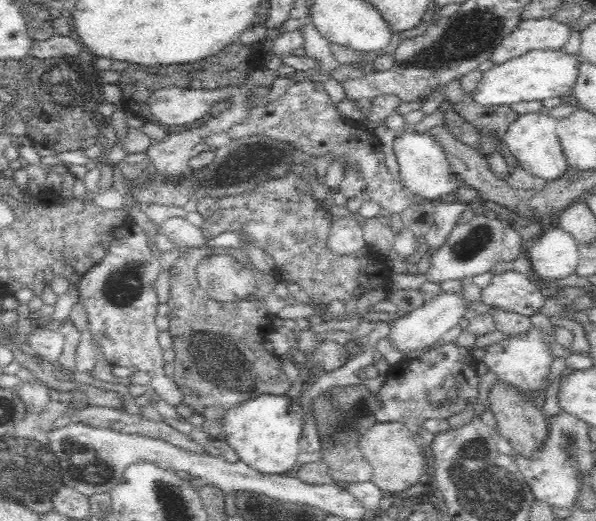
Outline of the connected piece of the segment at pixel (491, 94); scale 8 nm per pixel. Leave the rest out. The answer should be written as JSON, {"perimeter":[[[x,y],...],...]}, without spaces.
{"perimeter":[[[544,49],[524,53],[522,56],[507,60],[502,64],[495,64],[490,70],[482,72],[480,82],[478,82],[478,84],[474,86],[474,90],[472,90],[472,99],[478,105],[487,108],[516,104],[516,102],[520,101],[546,100],[546,98],[552,96],[560,96],[567,99],[570,95],[570,88],[572,88],[572,84],[574,84],[574,80],[576,80],[576,74],[578,74],[576,64],[578,64],[579,61],[580,58],[568,55],[560,50]]]}

